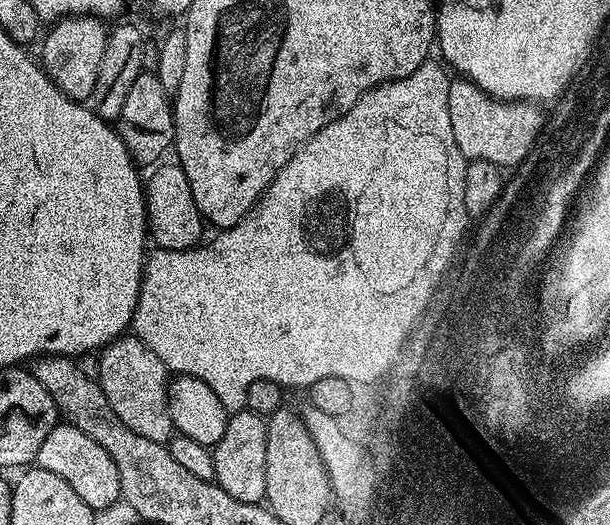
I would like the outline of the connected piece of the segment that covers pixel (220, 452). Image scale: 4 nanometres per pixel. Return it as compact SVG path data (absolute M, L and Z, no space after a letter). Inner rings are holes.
M248 407L229 418L223 431L223 439L212 446L215 475L213 481L231 499L239 499L239 503L255 505L265 501L267 487L267 421L260 413L253 413Z

